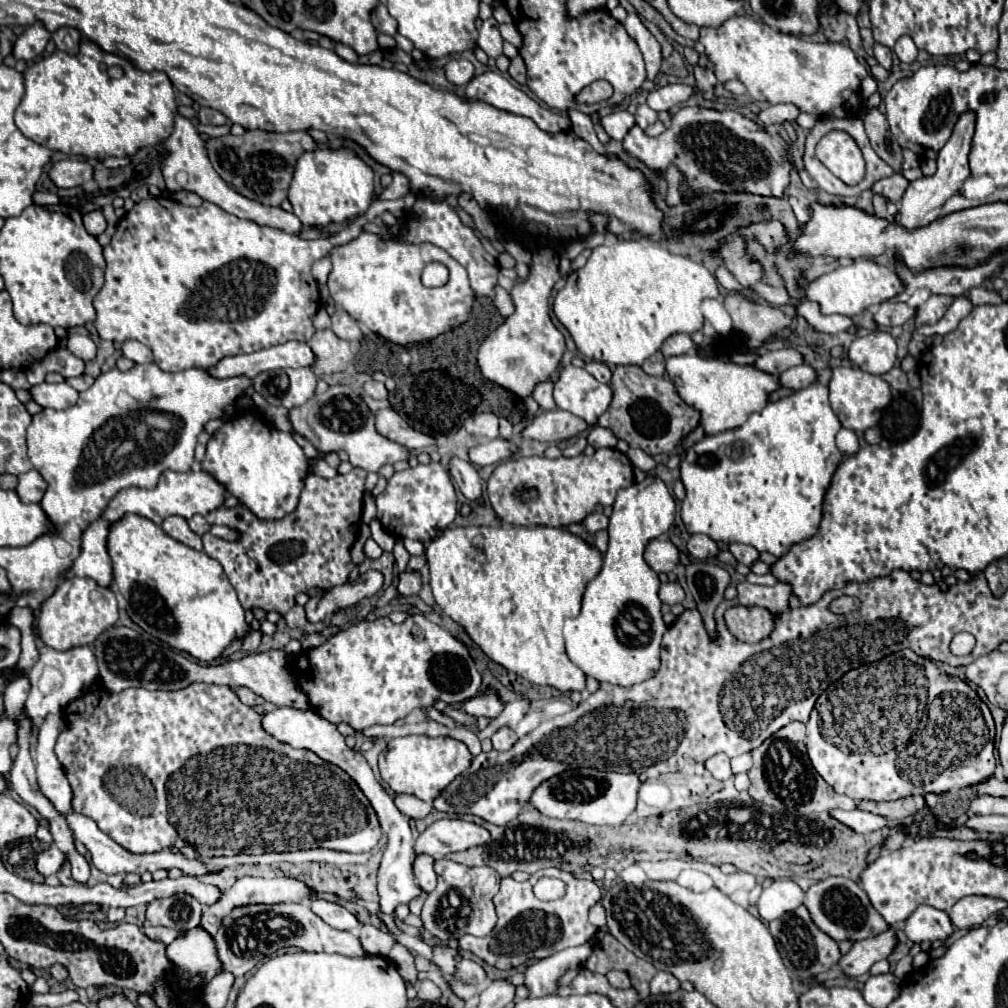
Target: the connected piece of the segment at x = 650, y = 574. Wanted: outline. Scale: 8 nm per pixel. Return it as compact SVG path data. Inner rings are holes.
M647 475L643 481L633 483L629 489L621 489L613 503L613 515L609 519L609 549L603 557L601 573L587 585L583 595L581 613L575 619L567 619L563 627L565 647L569 659L587 675L601 683L613 683L631 687L649 677L659 669L659 645L665 633L665 623L661 617L661 601L657 597L659 577L643 561L645 545L663 535L675 517L675 499L669 493L663 479L657 475ZM629 603L641 603L649 617L649 629L641 631L639 637L619 641L617 618L621 609Z

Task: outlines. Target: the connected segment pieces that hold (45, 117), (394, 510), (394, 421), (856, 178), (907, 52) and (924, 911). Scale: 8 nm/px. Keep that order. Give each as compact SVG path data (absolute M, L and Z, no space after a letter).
M83 39L77 55L55 51L25 71L25 95L15 111L15 125L51 151L89 159L125 157L169 137L175 107L173 85L165 73L139 71L121 55L105 53Z
M441 463L417 465L395 473L381 495L377 495L377 519L393 537L407 537L427 545L439 537L457 515L457 495L447 469Z
M381 409L375 415L377 415L377 431L381 435L393 439L395 443L401 443L409 449L423 449L423 447L437 445L435 437L411 429L407 425L407 421L403 421L393 409Z
M831 131L817 143L817 159L843 183L857 185L865 177L865 159L855 139L843 131Z
M909 35L899 37L897 43L895 43L895 47L893 47L893 51L895 51L895 55L897 55L903 63L913 63L913 61L917 59L917 53L919 53L917 45L913 43L913 39L911 39Z
M921 905L905 921L903 931L905 931L907 939L911 939L913 943L937 941L937 939L945 941L947 937L951 937L955 933L955 925L951 923L951 919L945 911L929 907L929 905Z

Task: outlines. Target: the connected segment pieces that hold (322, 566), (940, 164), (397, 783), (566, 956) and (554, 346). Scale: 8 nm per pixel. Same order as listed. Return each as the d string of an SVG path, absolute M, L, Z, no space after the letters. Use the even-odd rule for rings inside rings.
M357 467L347 475L337 475L333 479L309 473L297 511L279 521L261 521L243 505L233 509L219 507L205 517L209 523L227 525L241 533L233 543L205 533L203 551L221 563L243 609L261 607L285 615L295 605L297 593L311 587L329 589L347 581L355 567L349 551L361 525L365 477L367 473Z
M963 113L953 129L951 139L945 143L945 147L939 151L937 157L937 171L933 177L923 177L917 181L911 181L901 203L899 203L899 225L905 229L915 229L921 219L935 207L941 207L949 197L961 191L963 181L969 177L969 163L967 155L971 149L971 137L973 137L973 127L975 127L975 115L973 113Z
M407 735L389 741L387 749L379 755L379 771L393 793L415 795L425 803L433 803L459 773L469 769L471 759L473 755L461 741L449 737L431 739L425 735Z
M585 943L581 947L569 947L565 951L559 951L557 955L531 963L525 971L525 987L529 989L529 997L535 999L535 997L555 993L557 979L567 969L583 967L583 963L591 955L591 951L593 951L593 945Z
M551 247L537 249L533 253L531 271L525 283L513 287L511 297L515 303L515 313L505 319L479 347L477 363L485 379L513 391L519 397L529 397L535 383L545 381L559 367L565 353L565 337L557 331L549 315L549 297L553 285L559 281L559 253Z

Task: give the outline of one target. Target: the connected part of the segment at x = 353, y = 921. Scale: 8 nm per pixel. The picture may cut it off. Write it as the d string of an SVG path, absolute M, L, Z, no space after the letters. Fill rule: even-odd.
M313 901L311 909L331 927L341 929L341 931L355 931L357 927L361 927L359 919L349 913L345 907L337 905L337 903L329 903L329 901Z

